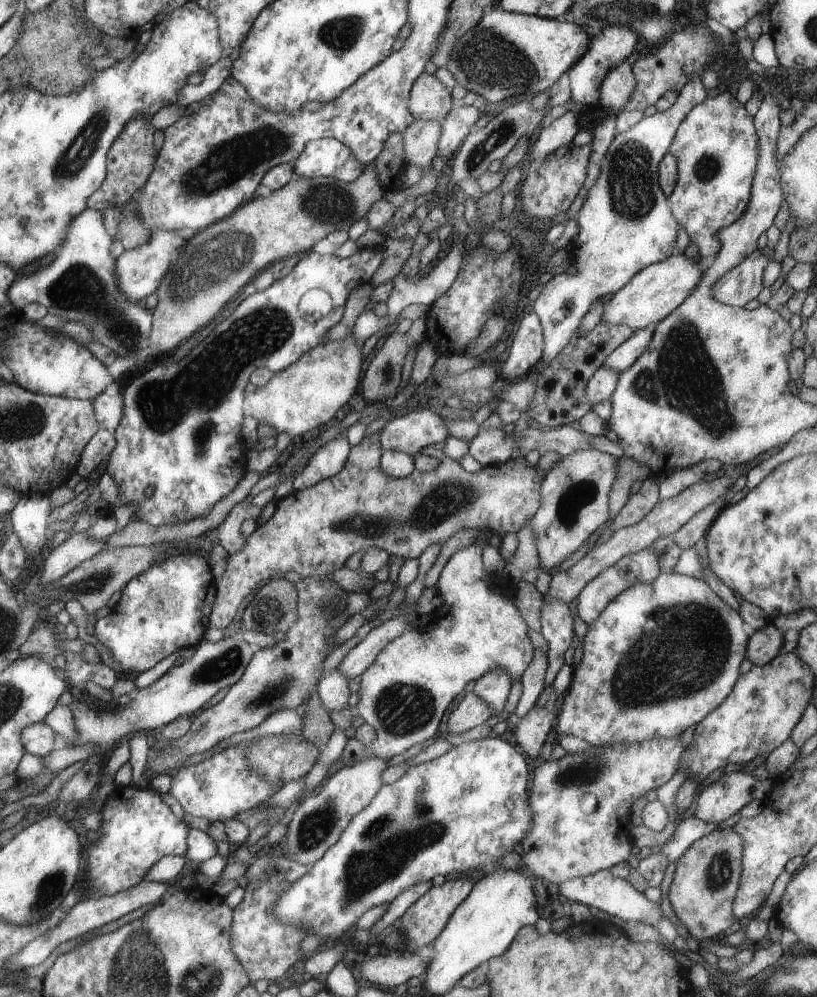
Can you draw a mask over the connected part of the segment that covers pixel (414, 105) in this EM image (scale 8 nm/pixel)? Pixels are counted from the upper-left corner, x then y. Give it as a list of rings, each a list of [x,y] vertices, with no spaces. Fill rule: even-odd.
[[[423,73],[409,95],[409,112],[415,120],[440,122],[454,108],[453,104],[445,84],[434,74]]]

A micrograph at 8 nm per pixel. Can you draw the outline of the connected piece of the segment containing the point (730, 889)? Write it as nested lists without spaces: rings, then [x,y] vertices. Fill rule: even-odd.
[[[733,828],[714,830],[694,842],[678,860],[669,898],[676,916],[692,936],[692,942],[711,941],[735,922],[733,902],[741,881],[744,840]]]

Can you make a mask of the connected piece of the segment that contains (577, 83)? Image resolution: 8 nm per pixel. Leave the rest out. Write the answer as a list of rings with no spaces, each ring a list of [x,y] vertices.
[[[609,27],[600,34],[592,35],[587,51],[570,68],[570,74],[568,74],[570,89],[572,90],[572,102],[576,103],[578,108],[597,105],[600,97],[600,86],[606,78],[606,74],[630,58],[638,44],[637,35],[627,27]]]

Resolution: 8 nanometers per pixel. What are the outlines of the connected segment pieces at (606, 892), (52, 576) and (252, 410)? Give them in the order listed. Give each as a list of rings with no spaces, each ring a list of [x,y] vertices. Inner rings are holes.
[[[608,869],[562,882],[559,885],[559,894],[566,897],[568,902],[584,904],[594,911],[602,910],[624,923],[634,921],[656,929],[664,917],[658,904],[650,902],[644,893],[628,882],[628,879],[615,878]]]
[[[87,531],[67,538],[46,558],[46,566],[42,570],[40,585],[50,585],[57,582],[81,563],[93,559],[105,546],[105,540],[90,539]]]
[[[353,333],[346,339],[326,341],[304,354],[288,369],[274,373],[266,386],[248,394],[246,396],[247,414],[250,414],[250,417],[259,424],[270,425],[270,428],[277,433],[288,434],[291,439],[302,436],[302,434],[318,428],[320,424],[330,422],[336,416],[336,412],[352,398],[352,394],[356,392],[358,382],[360,382],[360,370],[362,370],[362,352],[360,352],[360,345],[353,338]]]

